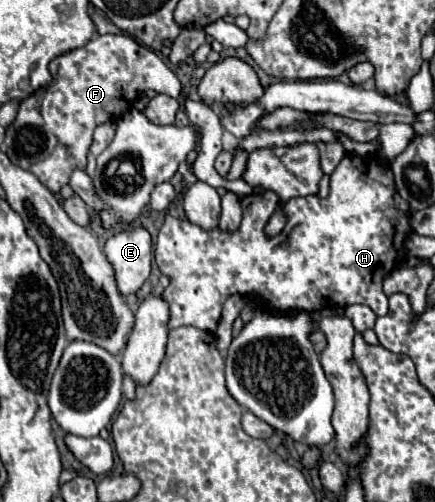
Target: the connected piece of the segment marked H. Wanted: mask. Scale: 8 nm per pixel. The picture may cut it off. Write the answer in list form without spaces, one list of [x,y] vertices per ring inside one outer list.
[[[346,153],[344,159],[338,163],[338,167],[334,169],[334,173],[330,175],[330,193],[328,197],[318,197],[318,195],[306,195],[302,197],[302,203],[290,203],[288,209],[286,209],[286,227],[274,235],[274,237],[268,237],[264,233],[264,227],[270,219],[270,215],[280,207],[280,197],[274,193],[274,191],[264,191],[264,193],[252,193],[248,197],[244,197],[244,217],[242,217],[242,223],[240,223],[240,229],[236,233],[222,233],[220,229],[212,229],[212,231],[206,231],[206,229],[200,229],[198,225],[192,225],[190,221],[180,221],[180,219],[174,219],[170,215],[166,215],[166,221],[158,233],[158,239],[156,239],[156,265],[160,267],[160,271],[164,275],[168,275],[172,279],[170,287],[164,289],[164,299],[170,303],[170,323],[168,327],[170,329],[176,329],[176,327],[182,327],[182,325],[192,325],[192,327],[198,327],[202,331],[216,331],[218,327],[218,321],[220,321],[220,313],[222,313],[222,305],[224,301],[228,299],[228,295],[234,295],[234,293],[240,293],[240,295],[256,295],[260,297],[260,301],[264,305],[268,305],[270,309],[276,309],[276,311],[282,311],[282,313],[288,313],[288,311],[320,311],[320,309],[328,309],[328,307],[346,307],[346,305],[354,305],[354,303],[362,303],[362,305],[368,305],[372,307],[372,311],[376,315],[384,315],[388,313],[388,297],[384,295],[382,291],[382,281],[386,277],[388,271],[392,271],[394,267],[398,267],[406,255],[404,251],[404,239],[408,237],[410,233],[410,207],[408,203],[398,195],[396,191],[396,185],[394,185],[394,175],[392,175],[392,169],[390,165],[386,165],[378,155],[354,155],[354,153]]]

